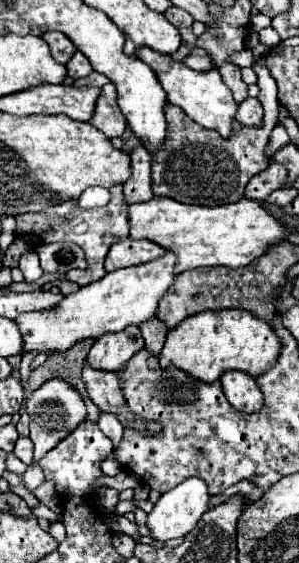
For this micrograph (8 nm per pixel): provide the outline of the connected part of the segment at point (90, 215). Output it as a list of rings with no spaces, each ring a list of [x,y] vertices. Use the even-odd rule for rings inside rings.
[[[120,184],[112,186],[110,194],[112,194],[112,200],[102,208],[82,210],[82,208],[78,208],[76,202],[62,202],[62,204],[44,208],[40,212],[20,214],[16,218],[16,224],[18,224],[16,226],[16,236],[26,236],[26,238],[32,238],[32,240],[36,238],[36,240],[40,240],[44,244],[60,242],[60,240],[76,242],[86,254],[88,268],[86,270],[72,270],[66,276],[68,276],[68,280],[72,280],[72,282],[76,282],[80,286],[96,282],[106,274],[104,258],[106,258],[110,246],[120,242],[124,236],[128,236],[128,204],[126,204],[126,198],[122,194],[122,186]]]

